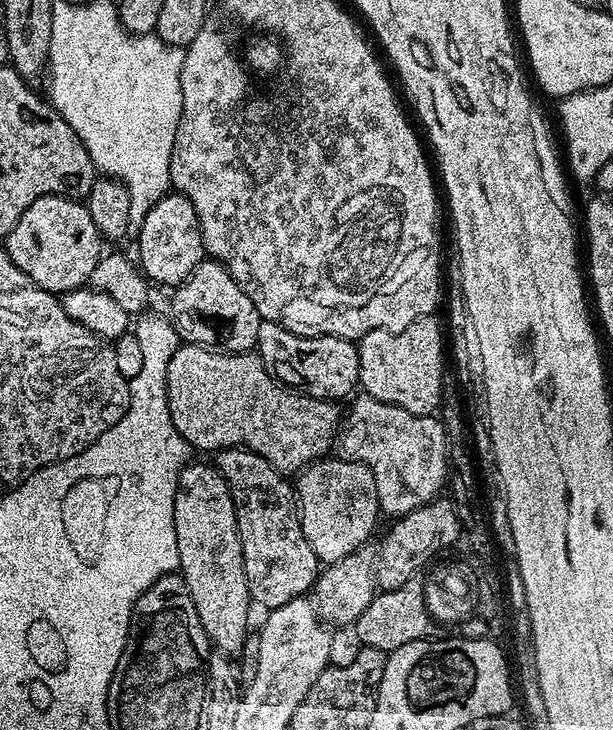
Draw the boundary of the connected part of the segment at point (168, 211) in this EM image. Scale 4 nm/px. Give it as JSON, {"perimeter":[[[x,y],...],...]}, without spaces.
{"perimeter":[[[169,191],[144,215],[144,220],[138,225],[138,232],[138,267],[153,285],[179,286],[188,280],[192,271],[206,259],[202,230],[194,206],[190,198],[186,198],[178,191]]]}

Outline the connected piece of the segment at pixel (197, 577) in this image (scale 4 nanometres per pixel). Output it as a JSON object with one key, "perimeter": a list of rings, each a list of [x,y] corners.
{"perimeter":[[[189,462],[180,469],[174,498],[174,534],[178,538],[180,555],[179,575],[184,578],[190,598],[198,610],[202,630],[208,635],[208,643],[217,653],[238,654],[243,650],[245,636],[250,631],[248,625],[248,604],[253,603],[248,592],[248,583],[244,573],[242,542],[238,534],[236,511],[230,490],[222,478],[219,468],[208,464]]]}

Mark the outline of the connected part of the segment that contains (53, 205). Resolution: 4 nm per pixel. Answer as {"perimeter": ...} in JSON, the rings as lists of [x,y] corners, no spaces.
{"perimeter":[[[43,196],[30,202],[6,238],[6,247],[14,266],[18,266],[18,270],[22,270],[22,274],[29,276],[42,290],[53,294],[83,288],[91,281],[94,266],[98,266],[102,255],[100,244],[102,237],[98,226],[94,226],[94,218],[90,218],[87,203],[73,200],[71,196]]]}

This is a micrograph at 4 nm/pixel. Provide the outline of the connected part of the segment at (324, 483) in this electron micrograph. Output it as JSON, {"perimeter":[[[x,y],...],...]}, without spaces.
{"perimeter":[[[321,458],[309,464],[294,480],[300,529],[306,542],[310,542],[310,550],[314,550],[317,561],[324,566],[365,547],[369,543],[368,535],[376,528],[376,516],[381,515],[374,474],[355,460],[332,459]]]}

